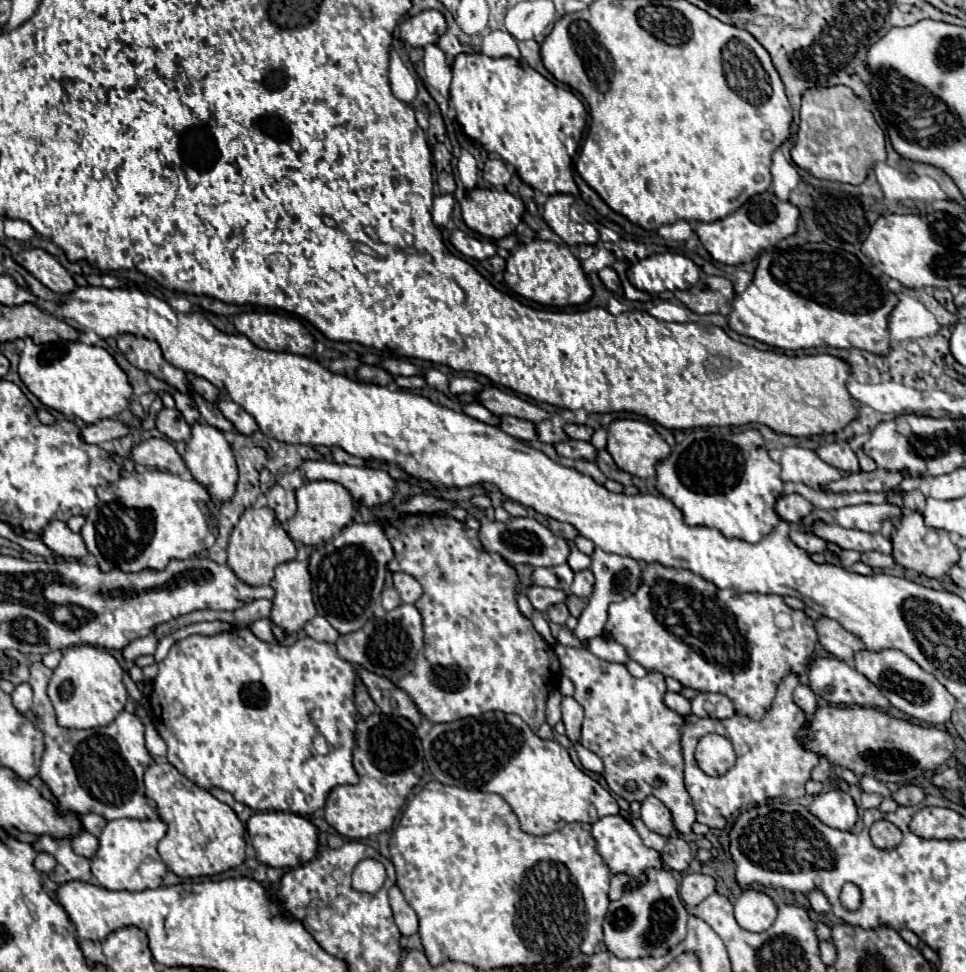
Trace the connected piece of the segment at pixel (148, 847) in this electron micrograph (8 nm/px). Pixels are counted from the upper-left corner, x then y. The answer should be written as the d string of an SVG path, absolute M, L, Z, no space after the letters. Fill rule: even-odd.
M119 818L107 822L99 836L99 850L91 860L91 872L103 888L109 890L133 890L141 892L147 888L159 888L167 872L161 856L157 856L157 842L165 836L167 824L161 818L153 820L131 820Z

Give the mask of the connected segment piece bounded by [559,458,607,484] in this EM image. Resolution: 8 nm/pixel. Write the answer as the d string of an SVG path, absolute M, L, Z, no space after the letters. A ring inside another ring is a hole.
M561 458L559 460L563 466L567 466L567 468L575 468L577 472L581 472L581 474L585 474L585 476L591 476L597 484L605 484L605 476L603 476L603 472L595 466L595 464L589 464L589 462L585 462L585 460L569 460L569 458Z

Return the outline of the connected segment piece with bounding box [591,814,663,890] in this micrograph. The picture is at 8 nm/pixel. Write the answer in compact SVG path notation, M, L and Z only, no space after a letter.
M619 814L617 816L605 816L605 818L599 818L597 822L593 822L591 824L591 836L597 844L595 850L605 860L605 864L609 866L611 876L617 876L617 874L627 874L629 876L629 884L625 884L625 890L633 890L633 888L645 884L647 882L647 874L645 874L647 868L661 868L663 866L663 860L661 860L659 852L643 846L641 838L635 832L635 828L631 826L631 822L627 822Z

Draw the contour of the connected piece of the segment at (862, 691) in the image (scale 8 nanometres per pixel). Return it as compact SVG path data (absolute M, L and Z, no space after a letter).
M815 658L809 668L811 690L829 704L857 704L887 708L889 700L855 668L837 658Z

